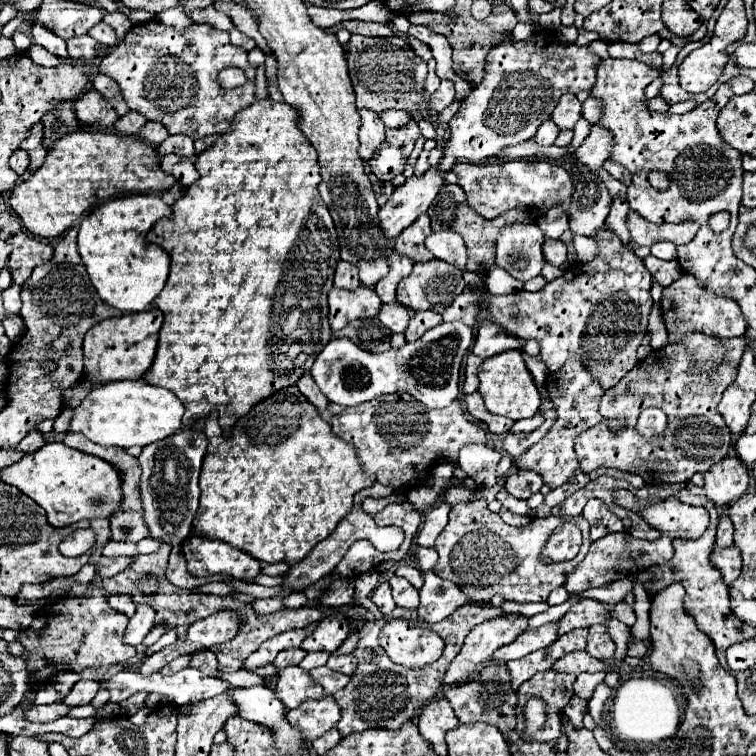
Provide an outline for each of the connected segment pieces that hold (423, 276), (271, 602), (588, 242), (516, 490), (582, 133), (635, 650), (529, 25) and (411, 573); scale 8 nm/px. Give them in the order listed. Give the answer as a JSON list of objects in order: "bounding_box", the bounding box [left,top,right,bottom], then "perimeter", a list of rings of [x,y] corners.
[{"bounding_box":[396,259,466,313],"perimeter":[[[432,259],[428,263],[414,263],[412,273],[398,283],[396,301],[400,305],[406,305],[406,309],[410,309],[410,311],[444,313],[444,309],[450,307],[454,297],[458,297],[464,291],[464,287],[466,287],[466,283],[462,279],[462,271],[454,269],[454,265],[450,265],[446,261]]]},{"bounding_box":[252,597,284,615],"perimeter":[[[272,597],[272,599],[258,599],[252,603],[252,607],[258,611],[258,615],[268,615],[272,611],[278,611],[284,607],[280,597]]]},{"bounding_box":[574,235,598,263],"perimeter":[[[574,235],[574,247],[576,247],[576,255],[578,255],[580,263],[588,263],[598,255],[598,245],[594,239]]]},{"bounding_box":[506,469,544,499],"perimeter":[[[516,469],[506,479],[506,491],[510,495],[514,495],[516,499],[528,499],[536,491],[540,491],[542,485],[544,485],[542,477],[538,473],[534,473],[534,471]]]},{"bounding_box":[570,119,590,153],"perimeter":[[[580,119],[578,123],[576,123],[576,127],[574,127],[574,137],[572,137],[572,141],[570,141],[570,153],[574,153],[582,143],[584,143],[584,139],[588,137],[588,133],[590,133],[590,123],[586,121],[586,119]]]},{"bounding_box":[628,637,650,659],"perimeter":[[[632,637],[628,639],[628,655],[630,657],[638,657],[642,659],[646,653],[648,653],[648,647],[650,647],[650,639],[644,639],[644,641],[634,641]]]},{"bounding_box":[512,19,534,39],"perimeter":[[[534,19],[532,21],[520,21],[516,27],[514,27],[514,31],[512,31],[512,37],[514,39],[528,39],[532,33],[534,33]]]},{"bounding_box":[394,565,424,589],"perimeter":[[[400,565],[400,567],[396,569],[396,573],[394,573],[394,575],[404,577],[404,579],[414,587],[414,589],[422,589],[422,581],[424,581],[424,577],[422,577],[420,569],[410,567],[410,565]]]}]

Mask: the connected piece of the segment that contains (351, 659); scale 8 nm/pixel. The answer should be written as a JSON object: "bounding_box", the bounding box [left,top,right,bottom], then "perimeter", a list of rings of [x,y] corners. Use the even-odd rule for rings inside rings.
{"bounding_box":[326,655,356,675],"perimeter":[[[332,655],[326,663],[332,671],[340,671],[344,675],[354,675],[356,669],[356,657],[354,655]]]}

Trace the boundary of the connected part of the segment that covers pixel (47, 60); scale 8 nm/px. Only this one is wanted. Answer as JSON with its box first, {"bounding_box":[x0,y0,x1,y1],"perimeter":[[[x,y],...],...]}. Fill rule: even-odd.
{"bounding_box":[26,45,62,67],"perimeter":[[[32,45],[26,55],[30,55],[30,59],[36,63],[36,65],[42,65],[42,67],[58,67],[62,61],[56,57],[56,55],[50,55],[48,51],[44,51],[42,47],[38,45]]]}

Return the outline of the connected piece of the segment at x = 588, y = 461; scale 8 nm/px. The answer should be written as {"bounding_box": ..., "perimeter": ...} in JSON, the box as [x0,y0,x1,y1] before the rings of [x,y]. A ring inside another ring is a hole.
{"bounding_box":[574,337,746,483],"perimeter":[[[744,337],[724,339],[726,355],[714,373],[690,375],[690,357],[682,345],[666,345],[652,351],[644,361],[640,361],[614,389],[608,389],[600,401],[602,419],[626,419],[628,427],[614,435],[606,423],[598,423],[586,433],[578,435],[574,441],[574,451],[584,473],[598,467],[614,467],[626,473],[642,475],[646,483],[684,483],[690,481],[694,473],[706,473],[714,463],[726,457],[730,449],[730,431],[724,417],[718,413],[718,403],[728,385],[736,377],[736,367],[746,349]],[[646,407],[660,407],[668,415],[668,429],[660,441],[646,441],[636,431],[636,421],[640,411]]]}

